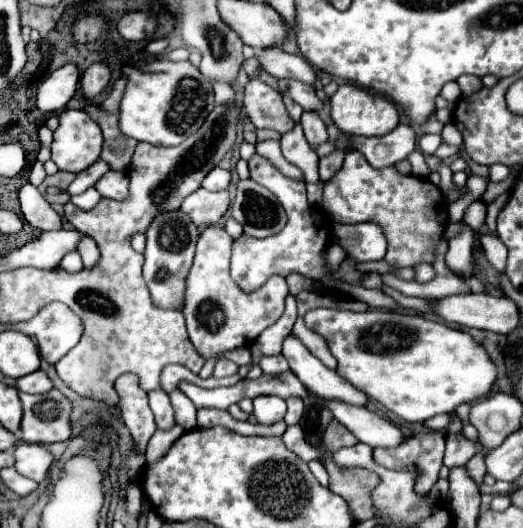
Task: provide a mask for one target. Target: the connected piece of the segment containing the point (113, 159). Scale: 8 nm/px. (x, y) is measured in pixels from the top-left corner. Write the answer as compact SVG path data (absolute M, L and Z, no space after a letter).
M87 106L87 112L99 122L103 130L101 160L105 160L111 170L127 170L133 150L137 146L137 140L125 138L125 134L117 130L117 114L107 116L101 112L99 106Z

